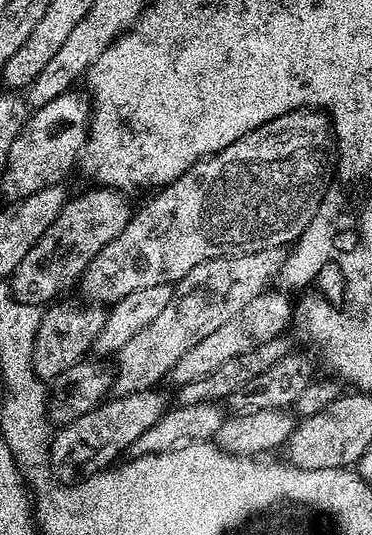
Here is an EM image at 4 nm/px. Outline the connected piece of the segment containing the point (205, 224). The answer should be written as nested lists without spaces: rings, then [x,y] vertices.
[[[312,108],[292,110],[247,136],[235,140],[210,158],[196,162],[169,186],[160,187],[153,199],[132,215],[126,227],[87,266],[79,289],[86,303],[108,308],[113,303],[154,284],[173,286],[187,276],[195,264],[227,258],[235,254],[254,254],[271,248],[285,248],[311,224],[319,204],[335,178],[335,154],[331,149],[331,123],[322,111]]]

